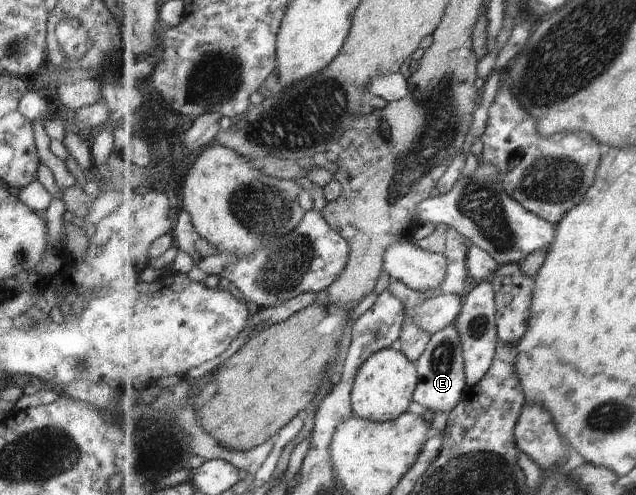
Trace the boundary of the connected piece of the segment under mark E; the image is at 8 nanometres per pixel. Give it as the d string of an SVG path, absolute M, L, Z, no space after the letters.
M455 325L432 335L426 351L417 361L418 379L414 392L414 401L432 412L451 412L464 396L467 387L465 374L465 357L461 335Z

